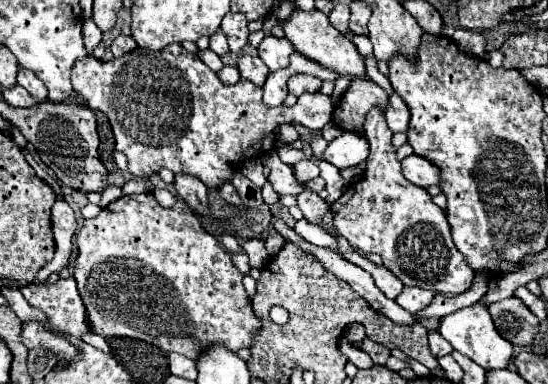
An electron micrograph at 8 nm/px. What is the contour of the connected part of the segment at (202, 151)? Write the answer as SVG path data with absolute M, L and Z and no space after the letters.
M175 43L175 45L167 45L167 47L161 49L161 51L143 51L143 49L137 47L135 51L123 55L123 57L119 57L119 59L107 61L107 63L103 63L103 61L99 61L99 59L93 59L93 57L79 59L79 61L73 65L71 81L73 81L73 89L85 97L89 109L103 111L103 113L107 115L109 125L111 125L111 129L113 129L113 137L115 137L115 149L121 151L121 153L127 157L127 169L129 169L129 173L131 173L133 177L147 179L147 177L159 173L159 169L165 167L165 169L169 169L169 171L173 171L173 173L183 173L183 175L189 173L189 175L195 175L195 177L201 179L209 189L219 189L223 183L229 183L231 177L233 177L233 173L237 171L237 167L239 167L243 161L247 161L247 159L251 159L251 157L261 157L261 155L269 153L271 149L275 149L275 129L277 129L277 125L281 125L281 123L299 123L299 125L303 125L303 127L307 127L307 129L319 131L319 129L323 129L323 127L331 121L331 111L333 111L331 97L329 97L329 95L323 95L323 93L305 93L305 95L301 95L301 97L297 99L297 103L295 103L293 107L285 107L285 105L267 107L267 105L263 103L263 99L261 99L261 97L263 97L261 87L253 85L253 83L247 81L247 79L239 79L239 83L235 83L235 85L223 85L223 83L219 83L219 77L217 77L215 71L211 71L197 55L185 51L185 49L183 49L181 45L177 45L177 43Z

